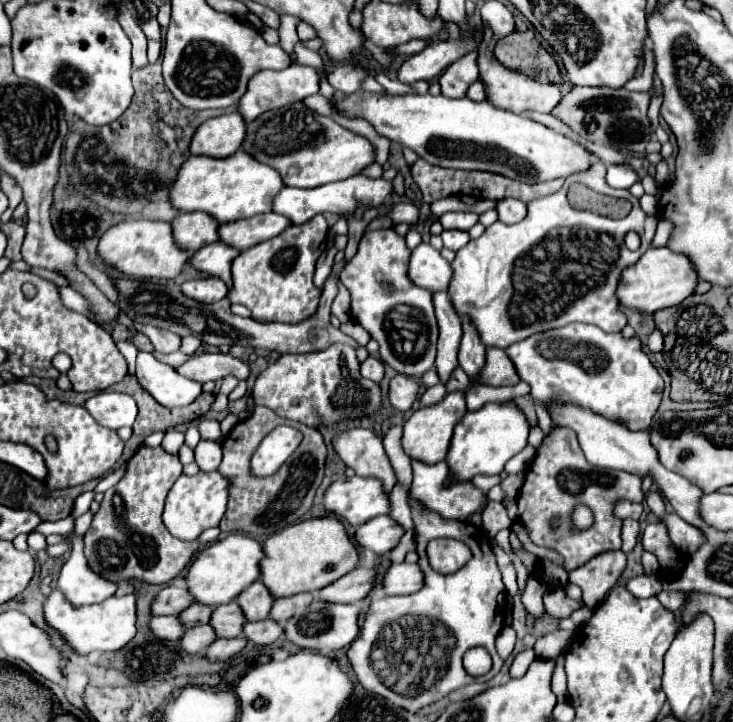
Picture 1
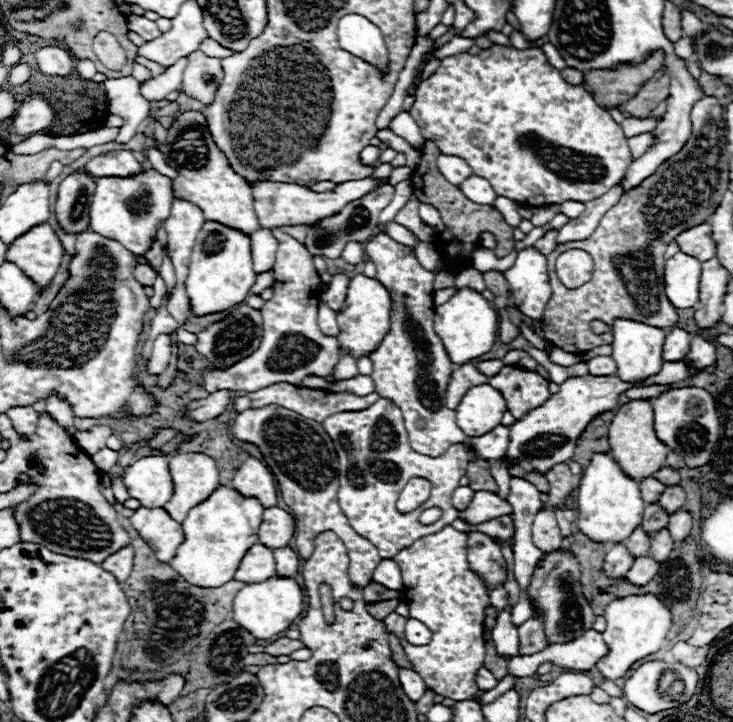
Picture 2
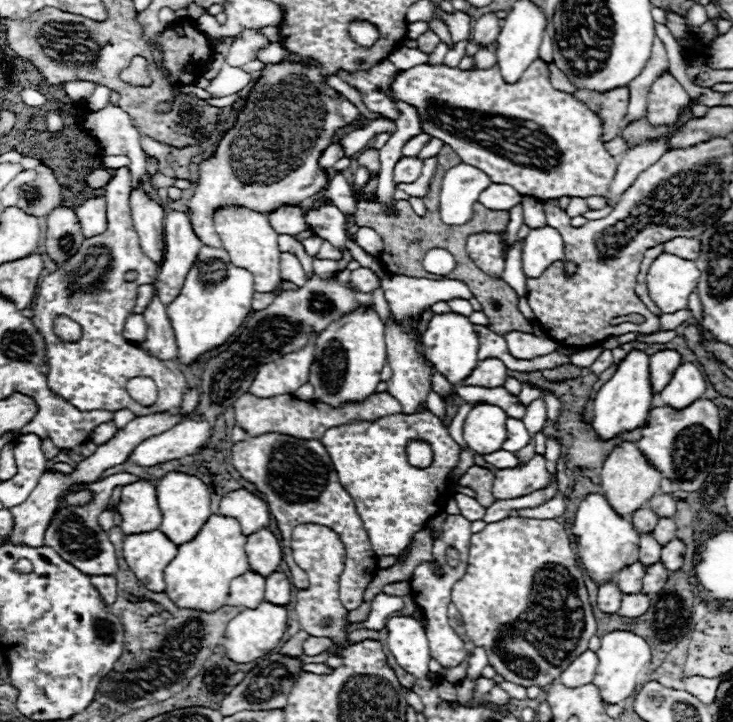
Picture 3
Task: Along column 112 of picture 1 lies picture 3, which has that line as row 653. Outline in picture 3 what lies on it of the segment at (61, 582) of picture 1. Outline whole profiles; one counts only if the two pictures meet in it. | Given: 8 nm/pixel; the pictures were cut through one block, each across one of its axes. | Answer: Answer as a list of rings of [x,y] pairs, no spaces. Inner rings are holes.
[[[586,650],[584,654],[580,654],[558,678],[560,684],[568,686],[568,688],[578,688],[584,684],[590,684],[594,678],[594,670],[598,666],[598,658],[594,652]]]

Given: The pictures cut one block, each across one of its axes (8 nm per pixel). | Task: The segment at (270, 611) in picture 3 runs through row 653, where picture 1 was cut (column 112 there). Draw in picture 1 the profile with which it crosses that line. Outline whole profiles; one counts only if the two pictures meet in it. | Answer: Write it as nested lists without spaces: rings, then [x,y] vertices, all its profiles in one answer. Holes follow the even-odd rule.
[[[122,220],[114,224],[98,244],[98,256],[104,264],[122,272],[128,278],[176,278],[188,264],[190,254],[180,250],[172,238],[170,222],[148,222],[148,220]]]

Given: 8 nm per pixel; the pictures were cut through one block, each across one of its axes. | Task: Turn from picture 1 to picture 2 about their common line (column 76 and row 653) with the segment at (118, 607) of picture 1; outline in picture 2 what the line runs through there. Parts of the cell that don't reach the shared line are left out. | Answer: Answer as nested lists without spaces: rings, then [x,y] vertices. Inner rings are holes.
[[[650,594],[630,596],[630,598],[610,602],[610,606],[606,606],[604,618],[606,618],[608,626],[602,636],[608,646],[608,654],[596,664],[596,668],[608,680],[626,676],[626,672],[630,670],[630,666],[634,662],[658,652],[666,644],[666,636],[672,626],[668,608],[662,602],[658,602],[658,598],[654,598]]]

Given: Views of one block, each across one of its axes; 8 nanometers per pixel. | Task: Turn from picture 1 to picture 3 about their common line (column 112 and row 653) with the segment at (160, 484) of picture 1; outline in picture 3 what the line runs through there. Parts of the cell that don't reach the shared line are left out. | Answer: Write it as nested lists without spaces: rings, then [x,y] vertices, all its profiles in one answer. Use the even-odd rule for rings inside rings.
[[[504,518],[502,522],[488,524],[482,532],[472,534],[466,574],[452,586],[450,598],[462,616],[462,624],[464,624],[468,640],[474,642],[474,646],[482,646],[488,652],[488,664],[496,670],[496,674],[500,674],[500,676],[504,676],[504,680],[514,682],[524,688],[528,688],[528,686],[546,688],[562,674],[562,670],[566,670],[566,666],[570,666],[570,662],[574,658],[578,658],[578,654],[588,650],[588,640],[596,634],[596,620],[592,614],[592,606],[588,602],[586,586],[582,586],[582,582],[584,582],[584,574],[576,562],[574,550],[570,548],[570,538],[564,530],[564,524],[560,524],[556,520],[536,520],[536,518]]]

